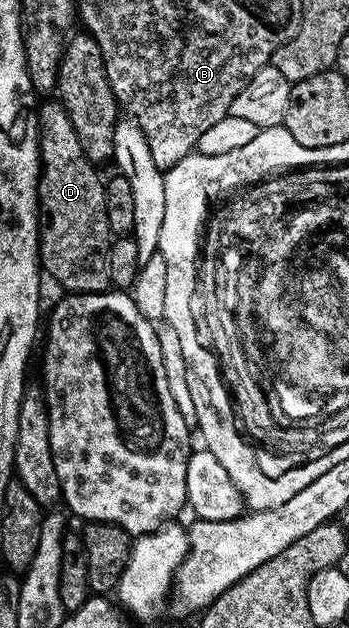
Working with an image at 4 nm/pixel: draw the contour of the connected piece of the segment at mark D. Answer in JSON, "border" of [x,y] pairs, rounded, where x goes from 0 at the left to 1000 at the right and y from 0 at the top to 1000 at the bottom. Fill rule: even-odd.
{"border":[[[172,161],[132,164],[106,172],[109,186],[109,404],[115,425],[201,467],[266,467],[301,463],[318,455],[312,441],[315,396],[321,369],[309,358],[309,339],[298,326],[304,299],[295,287],[281,287],[284,268],[241,250],[229,237],[229,223],[218,220],[218,205],[206,205],[206,191]]]}

